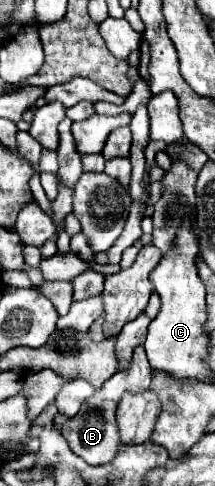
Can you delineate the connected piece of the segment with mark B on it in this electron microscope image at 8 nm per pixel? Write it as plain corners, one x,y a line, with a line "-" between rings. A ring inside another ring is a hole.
139,346
135,348
133,352
133,358
131,358
131,366
125,368
125,372
117,372
113,374
81,408
79,416
73,416
69,418
63,428
61,428
61,434
65,436
65,440
69,442
69,448
81,456
87,464
91,466
99,466
99,464
109,464
117,454
119,454
119,448
123,446
121,444
121,438
119,438
119,430
117,430
117,422
115,422
115,410
117,410
117,404
123,396
125,390
131,390
131,392
141,392
141,390
147,390
149,388
149,382
151,382
151,368
147,364
147,358
145,358
145,350

